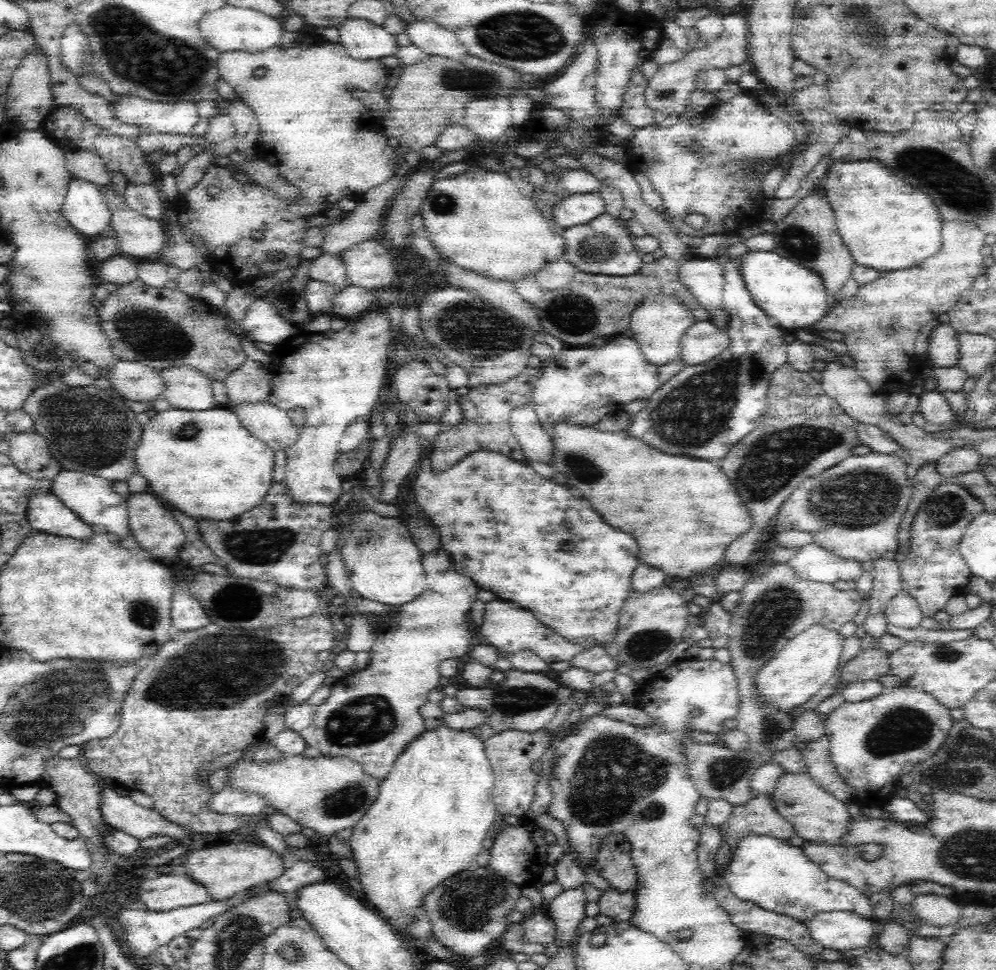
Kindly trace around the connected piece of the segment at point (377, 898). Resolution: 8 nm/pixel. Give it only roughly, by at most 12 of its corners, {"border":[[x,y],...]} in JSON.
{"border":[[442,722],[348,841],[399,939],[498,814],[483,741]]}

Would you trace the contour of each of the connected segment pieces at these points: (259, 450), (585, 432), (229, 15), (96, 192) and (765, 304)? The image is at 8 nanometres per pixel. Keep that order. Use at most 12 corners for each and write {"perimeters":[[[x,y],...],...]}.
{"perimeters":[[[166,405],[135,470],[164,505],[222,521],[274,484],[274,451],[229,408]],[[554,425],[549,462],[669,581],[754,524],[708,460]],[[226,5],[199,22],[220,53],[280,45],[281,20]],[[71,180],[61,214],[88,236],[110,227],[99,187]],[[747,249],[739,269],[757,307],[786,331],[813,330],[835,300],[820,276]]]}

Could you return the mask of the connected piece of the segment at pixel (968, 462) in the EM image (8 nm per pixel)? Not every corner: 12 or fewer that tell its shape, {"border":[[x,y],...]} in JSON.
{"border":[[972,447],[951,450],[936,461],[941,482],[978,469]]}

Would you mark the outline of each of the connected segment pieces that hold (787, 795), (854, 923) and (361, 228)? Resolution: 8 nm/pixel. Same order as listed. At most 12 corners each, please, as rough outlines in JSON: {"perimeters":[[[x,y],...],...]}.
{"perimeters":[[[808,773],[769,796],[808,843],[837,843],[853,818]],[[852,912],[801,922],[812,940],[839,951],[868,946],[876,922]],[[405,178],[361,196],[344,220],[317,217],[323,252],[379,238],[382,214]]]}

